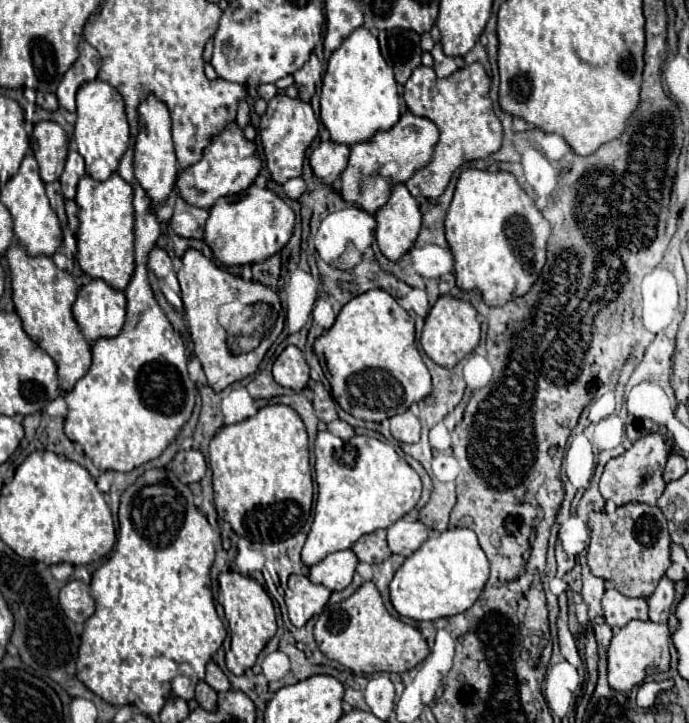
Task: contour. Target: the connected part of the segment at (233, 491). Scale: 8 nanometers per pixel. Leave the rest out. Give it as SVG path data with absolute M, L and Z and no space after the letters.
M267 405L263 409L259 409L253 417L235 423L235 425L223 425L219 429L219 433L215 433L215 437L211 439L209 445L209 465L213 471L213 491L215 491L215 507L217 507L217 515L227 521L233 531L239 537L245 537L249 541L257 541L257 543L277 543L277 541L285 541L289 537L293 537L309 519L311 513L311 503L313 503L313 479L311 479L311 467L309 467L309 443L307 443L307 431L305 425L301 421L301 417L287 405Z

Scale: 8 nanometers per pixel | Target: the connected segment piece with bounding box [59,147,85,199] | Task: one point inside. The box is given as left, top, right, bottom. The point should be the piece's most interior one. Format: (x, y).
(75, 167)

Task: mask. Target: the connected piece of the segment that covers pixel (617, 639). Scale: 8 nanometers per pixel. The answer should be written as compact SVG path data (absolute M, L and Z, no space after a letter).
M629 621L621 629L613 629L613 639L609 645L609 685L615 691L629 693L635 685L641 685L647 669L653 667L657 671L669 669L669 629L667 625L659 625L653 621Z

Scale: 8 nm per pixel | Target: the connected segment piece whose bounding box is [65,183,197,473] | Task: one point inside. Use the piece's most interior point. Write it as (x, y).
(133, 402)

